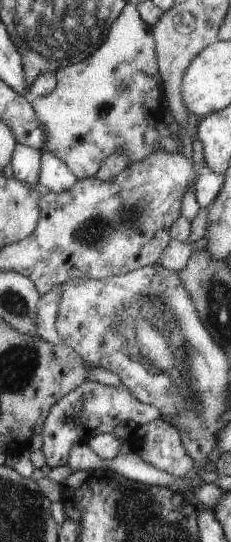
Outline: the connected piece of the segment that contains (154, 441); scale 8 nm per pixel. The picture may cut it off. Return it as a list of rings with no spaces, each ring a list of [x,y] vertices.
[[[159,418],[153,422],[138,424],[129,436],[130,451],[139,454],[147,464],[170,472],[177,478],[187,478],[193,468],[195,468],[195,461],[187,452],[186,446],[183,446],[182,434],[178,427],[169,424],[167,421]]]

